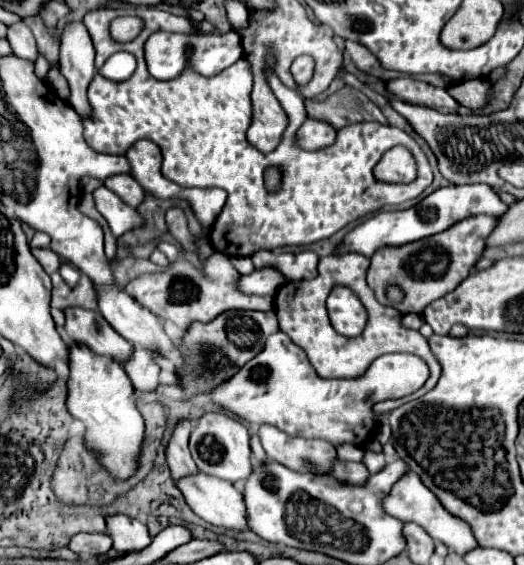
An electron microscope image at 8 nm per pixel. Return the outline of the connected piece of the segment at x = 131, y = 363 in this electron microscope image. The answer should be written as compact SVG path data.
M141 347L133 349L123 369L129 375L135 389L153 391L159 385L159 365L153 361L151 353Z

